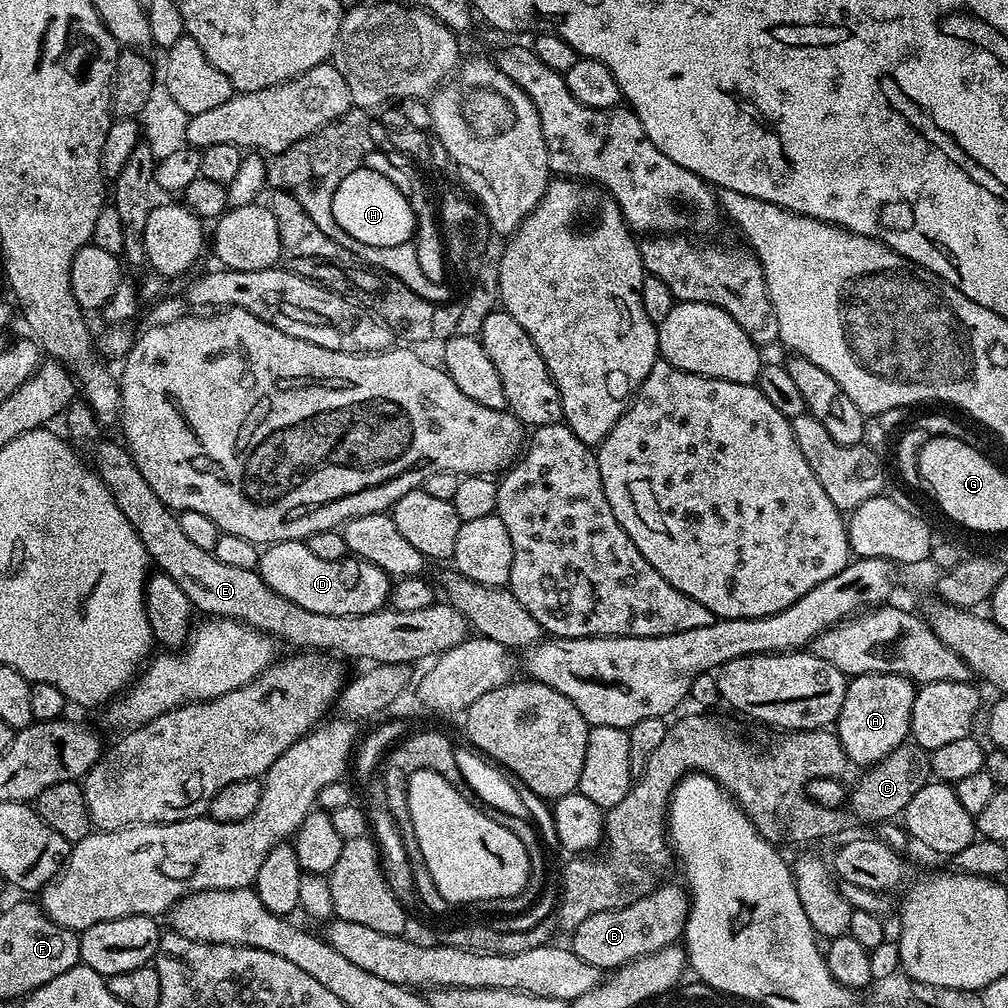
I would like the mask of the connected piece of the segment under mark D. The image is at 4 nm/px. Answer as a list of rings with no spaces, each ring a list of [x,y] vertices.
[[[283,540],[267,545],[260,553],[260,576],[278,594],[298,602],[314,614],[370,614],[381,611],[390,600],[390,577],[378,566],[359,558],[326,562],[314,558],[303,540]]]

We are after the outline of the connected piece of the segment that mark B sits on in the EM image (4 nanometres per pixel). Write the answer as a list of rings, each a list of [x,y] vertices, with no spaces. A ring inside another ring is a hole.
[[[661,883],[650,894],[638,898],[638,902],[630,902],[630,906],[590,914],[586,922],[571,931],[572,952],[578,954],[582,962],[590,962],[590,966],[617,970],[633,960],[675,945],[684,935],[690,907],[689,893],[681,885],[680,888],[676,884]]]

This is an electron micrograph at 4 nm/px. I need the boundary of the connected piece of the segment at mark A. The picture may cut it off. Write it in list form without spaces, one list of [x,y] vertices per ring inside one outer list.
[[[867,672],[865,676],[849,679],[842,710],[834,725],[836,737],[849,761],[883,760],[909,739],[916,690],[913,681],[904,676],[893,676],[890,672]]]

